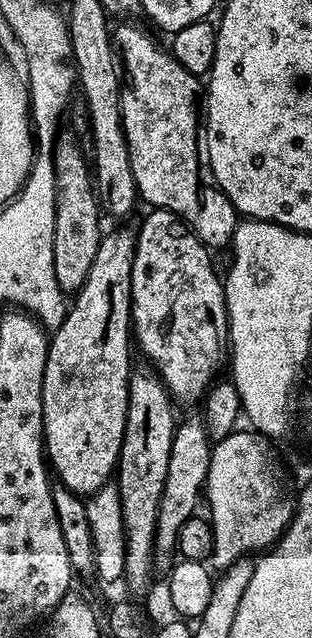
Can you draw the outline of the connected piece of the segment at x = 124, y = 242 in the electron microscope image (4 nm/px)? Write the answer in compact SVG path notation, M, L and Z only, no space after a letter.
M120 228L117 232L101 235L98 254L94 254L94 262L90 265L90 274L86 274L86 282L75 293L75 296L68 304L68 312L64 315L64 321L57 325L51 333L48 341L48 357L46 358L46 370L42 382L42 414L44 415L44 447L46 449L46 460L54 473L55 479L61 484L76 493L81 498L87 498L92 493L105 487L108 480L113 479L118 468L120 459L120 447L124 437L124 423L128 413L128 378L130 367L128 368L128 344L130 348L130 317L132 314L132 259L136 253L136 232L133 229Z

